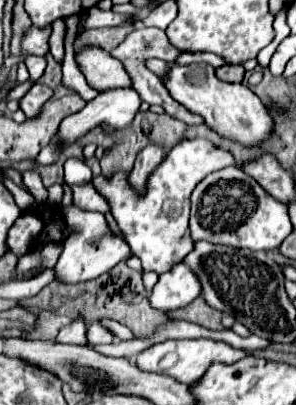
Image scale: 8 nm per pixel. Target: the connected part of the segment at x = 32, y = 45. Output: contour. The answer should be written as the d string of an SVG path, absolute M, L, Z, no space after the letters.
M31 26L23 36L23 58L27 54L43 56L49 50L49 44L47 44L49 34L51 34L51 28L35 28L35 26Z

